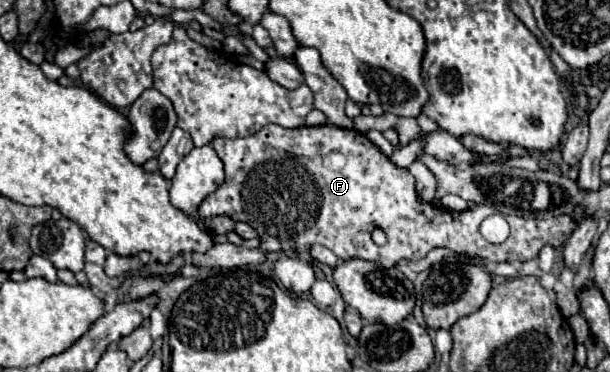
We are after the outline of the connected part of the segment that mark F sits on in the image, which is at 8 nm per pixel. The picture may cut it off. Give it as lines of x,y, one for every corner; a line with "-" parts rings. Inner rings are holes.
267,124
263,130
259,130
259,132
253,134
253,136
233,138
233,140
231,140
231,138
215,138
215,140
211,142
211,146
215,148
217,156
221,158
221,162
223,162
223,166
225,166
225,182
223,182
213,194
209,194
209,198
205,198
205,202
201,202
197,214
199,214
201,218
209,218
209,216
229,216
229,218
235,220
235,222
245,222
245,224
253,226
253,228
257,230
257,238
259,238
259,242
261,242
259,248
261,248
263,252
289,252
289,250
293,250
293,252
301,254
301,252
307,252
309,246
313,246
313,244
321,244
321,246
327,246
329,250
333,250
341,260
347,260
347,258
363,258
363,260
373,260
373,262
377,262
377,264
381,264
381,266
397,266
401,258
407,258
407,260
415,260
415,262
417,262
417,260
425,258
431,248
447,246
447,248
451,248
453,252
457,252
457,254
465,252
465,254
469,254
469,256
481,256
481,258
485,258
487,262
495,264
495,262
515,262
515,260
523,262
523,260
531,260
531,258
535,258
535,256
539,254
539,250
541,250
545,244
555,246
555,248
563,246
563,244
569,240
569,236
573,234
573,230
575,230
575,222
573,222
569,216
565,216
565,214
559,216
559,218
547,218
547,220
543,220
543,218
525,220
525,218
517,218
517,216
505,216
505,220
507,220
509,226
511,226
511,234
509,234
509,238
507,238
503,244
491,244
491,242
487,242
487,240
481,236
479,224
481,224
483,218
487,218
487,216
493,214
493,208
479,204
475,210
449,212
447,208
421,202
421,200
417,198
415,180
413,180
413,176
409,174
409,170
395,166
381,150
377,150
377,146
373,146
373,142
369,142
369,138
367,138
363,132
339,128
339,126
333,126
333,124
301,126
301,128
283,128
283,126
277,126
277,124
-
373,224
381,226
381,228
387,232
387,244
385,244
385,246
377,246
377,244
371,240
371,228
373,228

